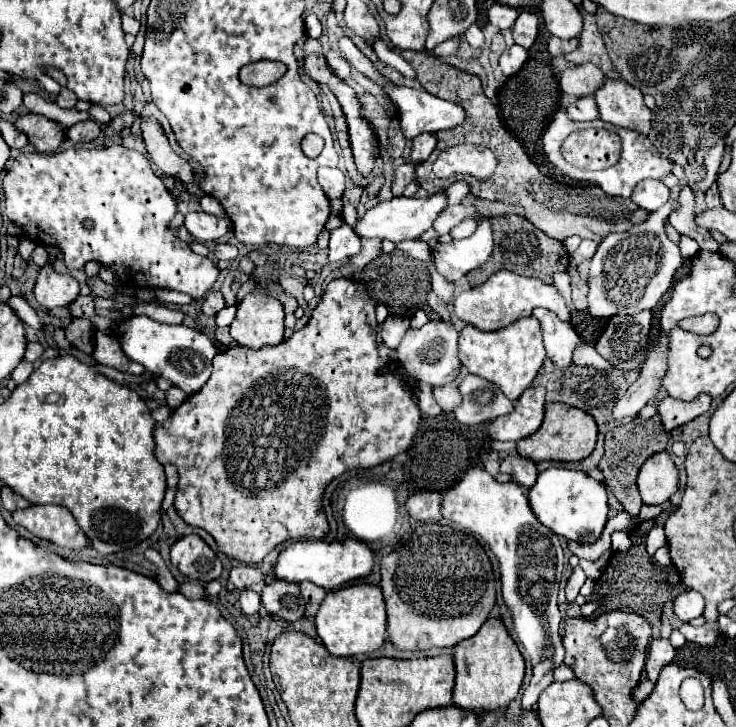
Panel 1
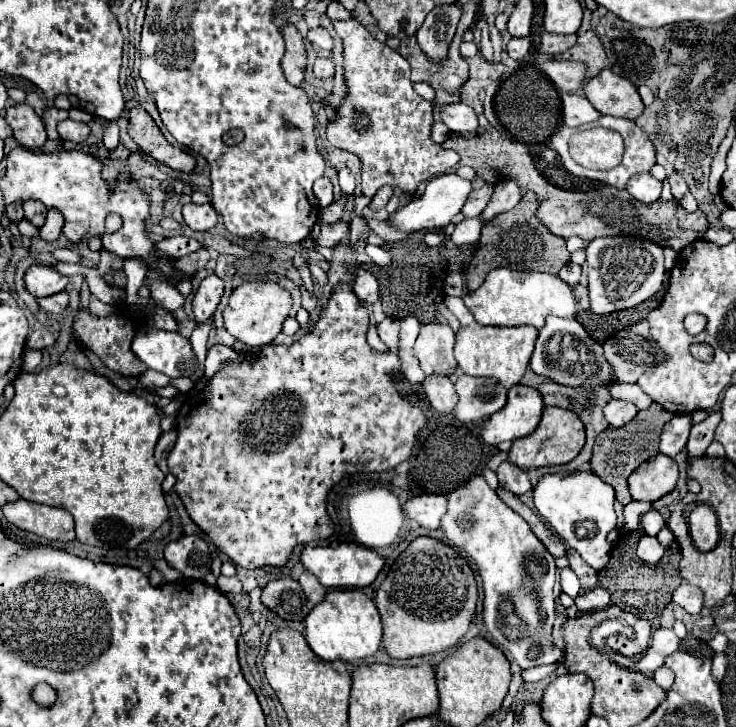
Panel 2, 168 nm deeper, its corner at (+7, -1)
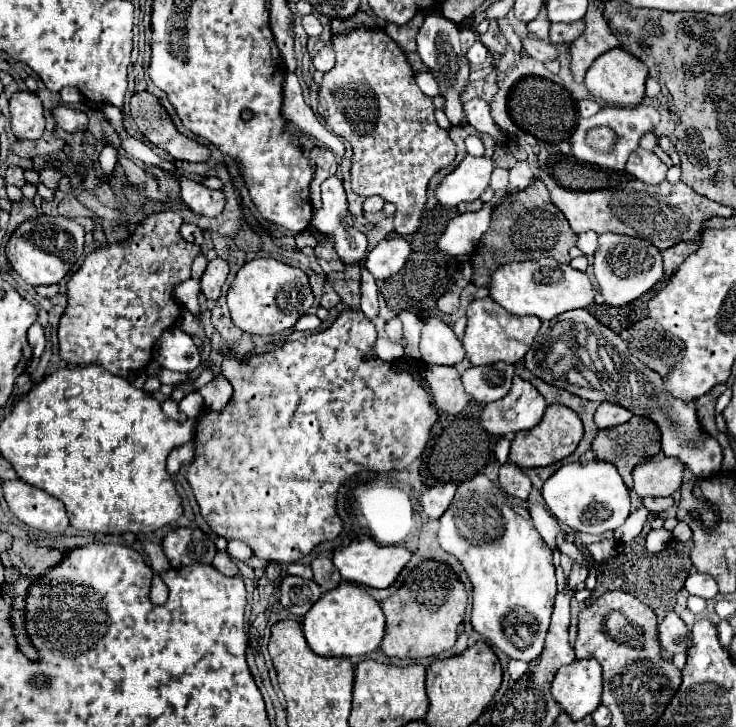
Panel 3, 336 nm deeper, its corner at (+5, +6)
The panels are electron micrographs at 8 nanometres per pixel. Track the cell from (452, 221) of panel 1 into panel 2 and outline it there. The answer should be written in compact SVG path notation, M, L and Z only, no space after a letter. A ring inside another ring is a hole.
M483 185L481 189L473 191L473 193L471 193L471 197L467 197L467 201L465 201L465 205L463 205L461 213L463 213L467 219L477 217L477 215L485 209L485 205L487 205L487 201L489 201L489 197L491 197L491 193L493 193L493 187L491 187L491 185Z

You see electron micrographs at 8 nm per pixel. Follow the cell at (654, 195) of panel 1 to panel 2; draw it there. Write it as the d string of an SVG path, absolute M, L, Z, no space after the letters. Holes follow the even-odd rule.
M651 173L635 175L627 183L627 191L631 193L631 197L635 197L641 203L653 203L653 201L657 201L659 195L661 195L661 187L663 187L663 183L657 181Z

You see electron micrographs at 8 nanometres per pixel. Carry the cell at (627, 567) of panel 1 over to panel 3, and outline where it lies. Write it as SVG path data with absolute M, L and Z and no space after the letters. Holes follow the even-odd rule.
M645 524L643 532L631 540L631 542L623 542L617 544L617 552L619 556L603 562L597 574L597 586L593 590L593 598L599 598L601 594L609 592L609 590L625 590L631 594L637 594L637 598L641 598L641 602L645 602L659 620L663 620L675 606L675 594L683 588L685 578L689 576L689 570L693 566L691 558L689 558L689 550L693 546L691 540L687 542L679 542L679 540L669 540L667 548L661 550L659 554L651 554L645 548L645 536L651 530L649 524Z

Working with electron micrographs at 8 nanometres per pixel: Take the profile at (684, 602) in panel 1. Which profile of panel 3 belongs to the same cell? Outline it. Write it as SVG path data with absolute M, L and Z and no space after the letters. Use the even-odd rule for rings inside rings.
M691 572L687 582L685 582L685 588L689 594L693 596L701 596L701 598L715 598L719 588L717 588L717 582L709 576L709 574L701 574L701 572Z

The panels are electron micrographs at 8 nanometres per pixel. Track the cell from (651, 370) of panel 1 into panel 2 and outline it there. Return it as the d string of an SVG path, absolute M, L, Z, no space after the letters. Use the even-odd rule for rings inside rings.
M611 399L605 405L605 419L611 427L623 427L625 423L629 423L635 415L637 415L637 407L629 401L623 399Z

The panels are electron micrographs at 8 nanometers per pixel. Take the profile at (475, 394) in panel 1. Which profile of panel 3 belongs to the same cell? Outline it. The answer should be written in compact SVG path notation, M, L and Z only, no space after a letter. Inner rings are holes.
M497 362L491 366L473 366L467 368L461 376L465 392L473 396L479 404L489 404L501 400L511 390L511 378L515 374L513 364Z

